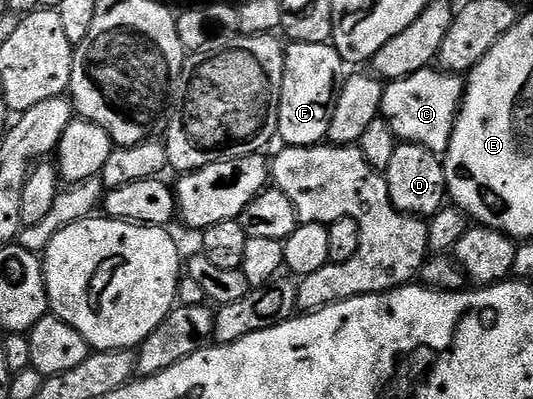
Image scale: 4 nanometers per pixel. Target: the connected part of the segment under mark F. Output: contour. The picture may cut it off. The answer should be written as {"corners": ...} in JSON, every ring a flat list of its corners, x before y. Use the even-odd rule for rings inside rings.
{"corners":[[288,41,283,59,285,68,279,93,278,137,284,138,287,146,320,145,329,132,329,120,333,116,341,79,345,74,343,57,335,51,331,42,301,44]]}

